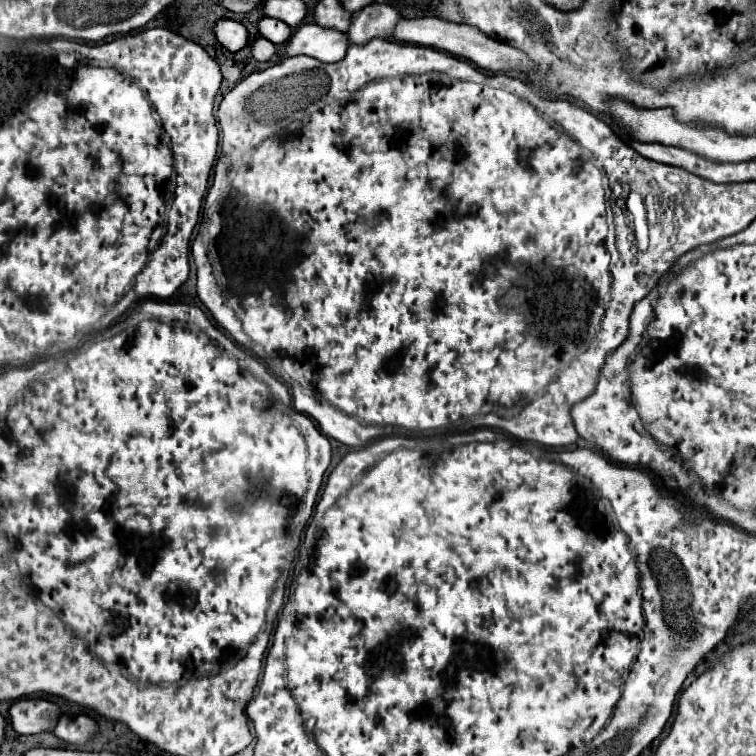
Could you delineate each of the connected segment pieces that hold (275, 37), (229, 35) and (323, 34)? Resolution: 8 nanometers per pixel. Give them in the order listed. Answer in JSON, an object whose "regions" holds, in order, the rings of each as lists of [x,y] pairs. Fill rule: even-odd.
{"regions":[[[[263,17],[257,23],[257,27],[259,27],[259,35],[265,37],[267,41],[275,43],[275,45],[283,45],[291,37],[291,27],[287,23],[281,23],[279,19]]],[[[219,19],[213,27],[213,33],[217,37],[217,41],[229,49],[229,51],[239,51],[247,45],[247,29],[245,25],[231,21],[231,19]]],[[[307,23],[295,29],[293,37],[285,43],[285,55],[309,55],[325,63],[333,63],[345,57],[349,43],[345,43],[345,33],[325,31],[315,23]]]]}

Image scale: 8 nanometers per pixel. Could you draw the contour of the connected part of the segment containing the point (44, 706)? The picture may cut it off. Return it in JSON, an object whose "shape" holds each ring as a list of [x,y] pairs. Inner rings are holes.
{"shape":[[[19,699],[11,705],[9,709],[11,715],[11,725],[19,735],[31,735],[31,733],[41,733],[41,731],[53,731],[53,723],[59,719],[59,707],[51,701],[45,699]]]}

